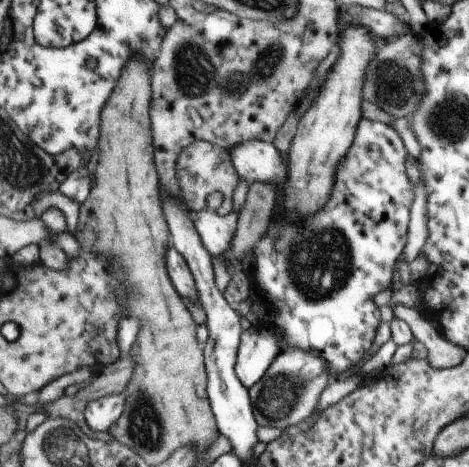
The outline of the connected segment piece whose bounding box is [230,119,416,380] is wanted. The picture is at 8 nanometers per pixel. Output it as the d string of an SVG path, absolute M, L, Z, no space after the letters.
M362 119L359 121L359 126L356 132L356 137L353 146L347 153L347 156L340 162L338 166L338 173L336 174L336 185L333 189L331 198L327 203L327 206L323 210L320 210L316 215L307 217L306 219L300 219L291 224L290 217L286 212L286 207L282 204L286 201L286 186L290 182L290 164L289 158L283 155L278 149L275 143L270 143L264 140L255 139L253 141L245 141L242 144L235 145L230 150L233 164L238 170L240 176L247 182L248 185L253 184L254 180L261 182L271 183L278 190L278 204L276 205L276 212L274 213L274 219L272 219L272 225L269 232L262 237L260 243L256 246L253 252L256 254L256 263L253 268L244 267L251 278L253 288L252 298L255 301L263 302L261 294L269 294L276 301L275 308L270 311L274 311L276 329L280 330L282 334L282 346L286 349L303 349L315 351L318 355L321 355L330 366L332 372L331 379L335 380L336 374L345 372L349 368L353 368L357 362L363 362L363 358L367 358L367 354L371 354L371 350L375 350L375 346L379 346L379 342L375 342L375 338L379 338L379 326L383 325L383 318L379 317L378 308L373 304L373 296L381 290L392 290L391 284L393 284L393 272L395 272L395 264L399 262L399 258L403 258L403 250L407 250L407 238L411 238L411 210L415 210L415 187L410 183L407 172L405 172L405 160L407 160L407 150L401 142L400 136L389 125L381 123L379 121L371 121L369 119Z

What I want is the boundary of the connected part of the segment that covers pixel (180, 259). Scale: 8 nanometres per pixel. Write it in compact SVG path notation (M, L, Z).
M171 245L166 256L168 271L171 280L181 296L192 302L200 302L200 292L185 257Z

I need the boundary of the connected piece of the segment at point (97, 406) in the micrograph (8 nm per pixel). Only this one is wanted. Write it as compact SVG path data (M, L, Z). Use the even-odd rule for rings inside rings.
M127 392L121 395L109 395L93 401L85 411L89 426L97 432L103 432L103 428L109 431L124 413L126 396Z

